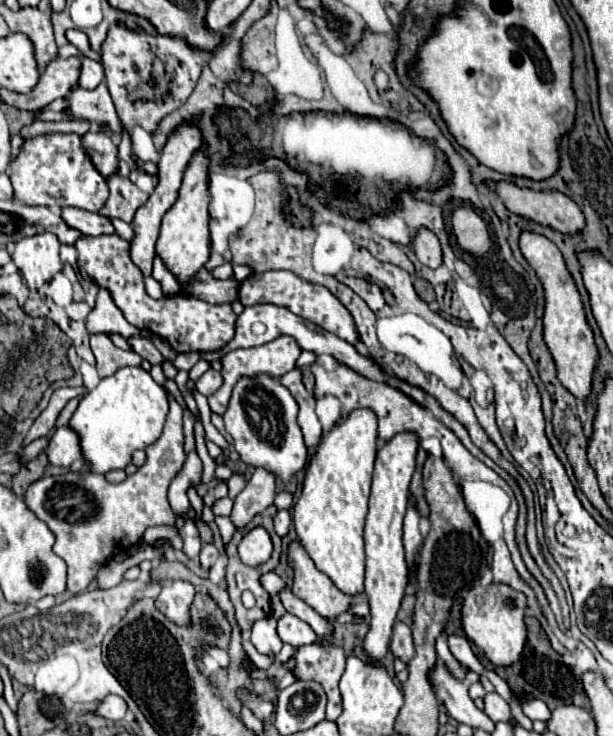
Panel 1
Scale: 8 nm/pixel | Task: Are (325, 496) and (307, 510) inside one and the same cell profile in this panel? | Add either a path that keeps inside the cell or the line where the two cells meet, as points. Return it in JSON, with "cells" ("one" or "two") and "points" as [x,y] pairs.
{"cells":"one","points":[[315,502]]}

